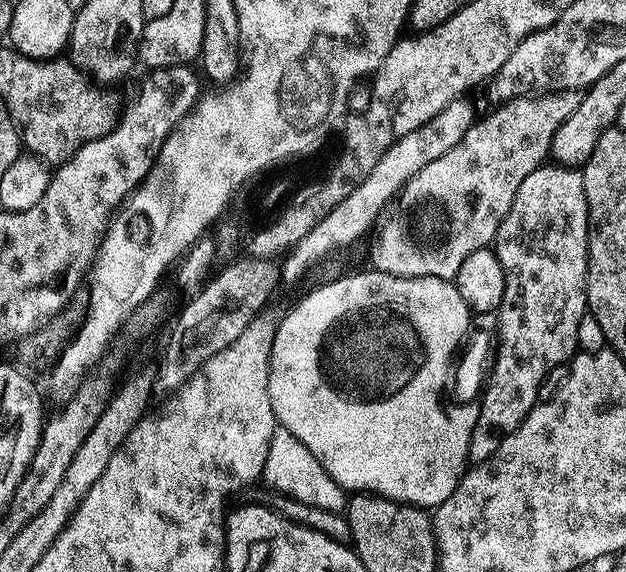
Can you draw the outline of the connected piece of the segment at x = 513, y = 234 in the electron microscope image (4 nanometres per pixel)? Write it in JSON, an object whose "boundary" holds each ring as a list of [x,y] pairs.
{"boundary":[[[543,165],[528,173],[520,189],[516,189],[512,209],[500,221],[492,250],[504,269],[504,297],[497,310],[496,354],[481,389],[480,417],[476,417],[476,429],[472,429],[470,459],[474,463],[484,462],[500,449],[504,437],[511,435],[540,402],[546,374],[561,363],[569,364],[578,351],[576,329],[580,329],[580,317],[588,313],[586,270],[590,256],[590,218],[581,170]]]}

